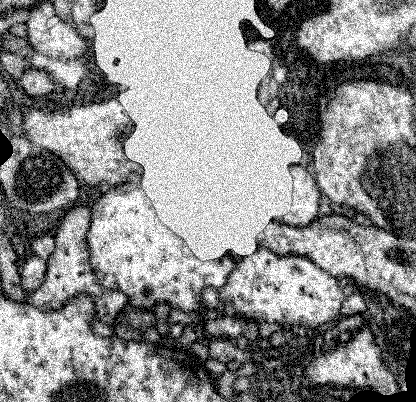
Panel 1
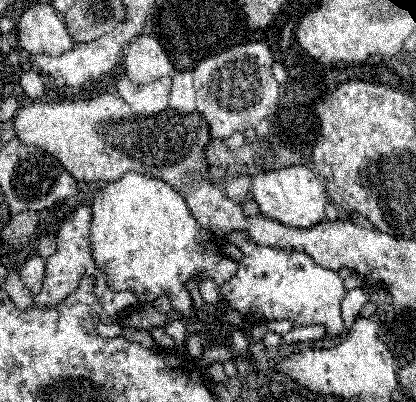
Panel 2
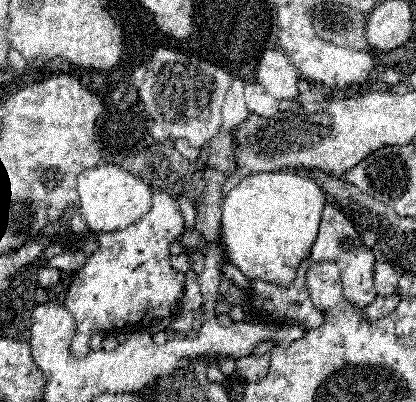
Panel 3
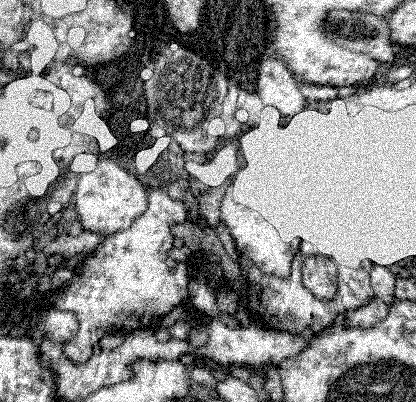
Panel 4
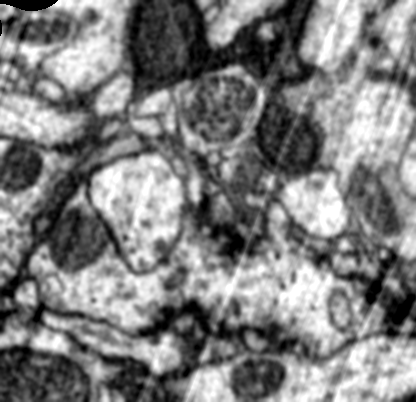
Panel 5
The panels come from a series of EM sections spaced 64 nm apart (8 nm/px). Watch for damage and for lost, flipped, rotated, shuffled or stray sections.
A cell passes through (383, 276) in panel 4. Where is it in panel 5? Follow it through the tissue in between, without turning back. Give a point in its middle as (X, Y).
(25, 292)

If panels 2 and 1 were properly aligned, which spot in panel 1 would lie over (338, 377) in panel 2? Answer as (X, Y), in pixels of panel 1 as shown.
(338, 377)

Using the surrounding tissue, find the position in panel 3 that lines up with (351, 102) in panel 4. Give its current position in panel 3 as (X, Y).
(353, 107)

